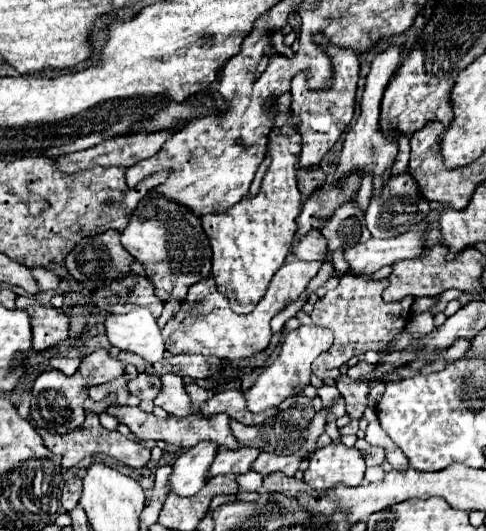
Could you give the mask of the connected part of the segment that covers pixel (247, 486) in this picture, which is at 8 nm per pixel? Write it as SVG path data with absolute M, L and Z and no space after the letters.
M248 471L238 477L238 491L258 491L262 487L262 475L256 471Z

